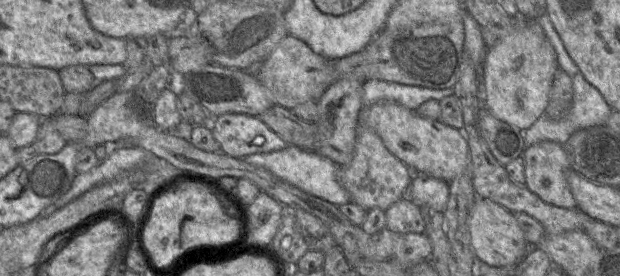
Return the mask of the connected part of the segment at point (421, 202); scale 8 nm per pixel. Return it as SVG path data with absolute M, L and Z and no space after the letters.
M414 173L408 196L419 207L427 206L444 213L449 198L449 183L428 175Z

